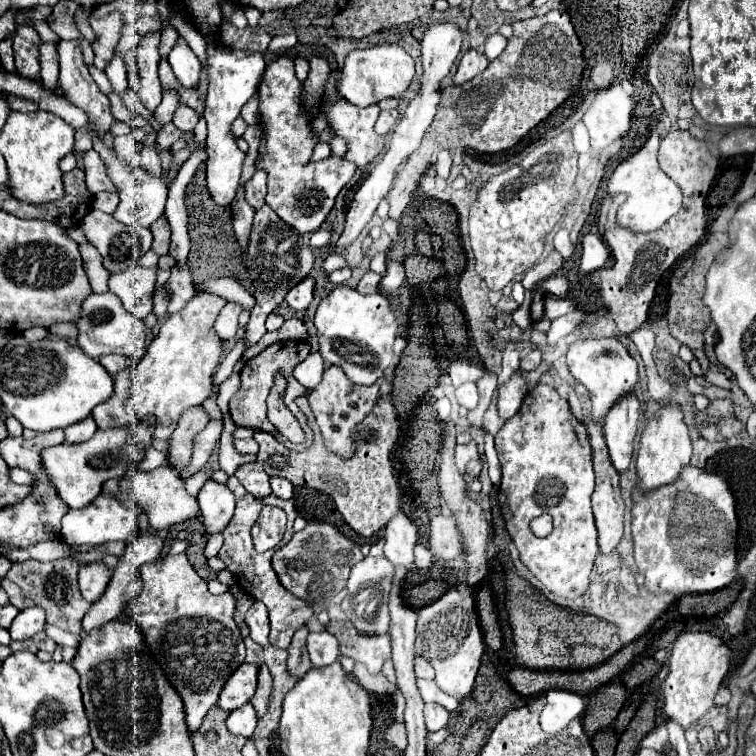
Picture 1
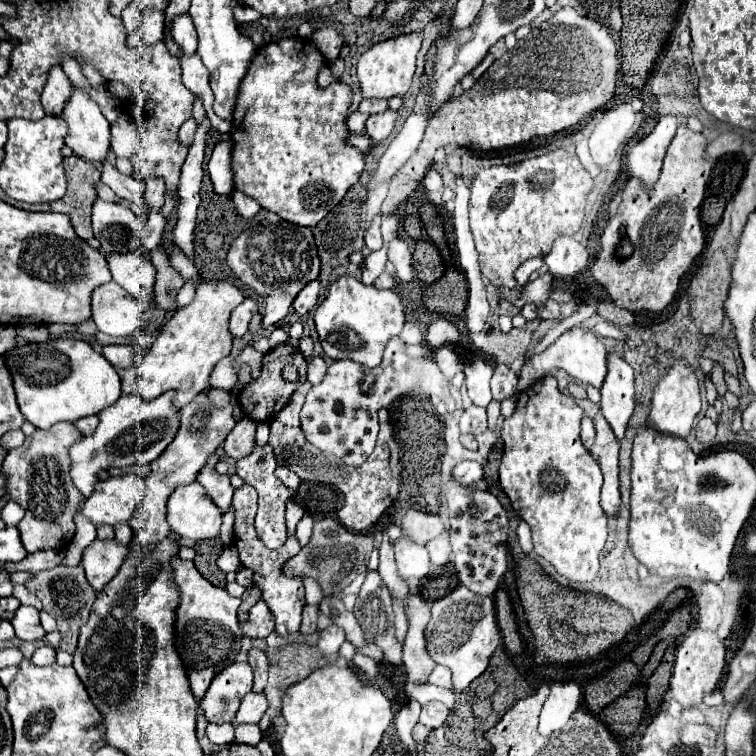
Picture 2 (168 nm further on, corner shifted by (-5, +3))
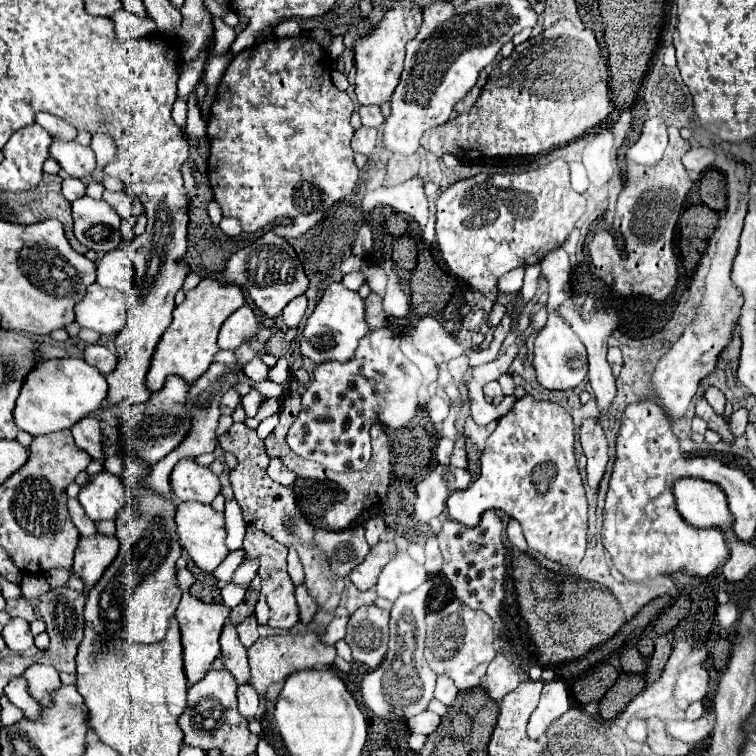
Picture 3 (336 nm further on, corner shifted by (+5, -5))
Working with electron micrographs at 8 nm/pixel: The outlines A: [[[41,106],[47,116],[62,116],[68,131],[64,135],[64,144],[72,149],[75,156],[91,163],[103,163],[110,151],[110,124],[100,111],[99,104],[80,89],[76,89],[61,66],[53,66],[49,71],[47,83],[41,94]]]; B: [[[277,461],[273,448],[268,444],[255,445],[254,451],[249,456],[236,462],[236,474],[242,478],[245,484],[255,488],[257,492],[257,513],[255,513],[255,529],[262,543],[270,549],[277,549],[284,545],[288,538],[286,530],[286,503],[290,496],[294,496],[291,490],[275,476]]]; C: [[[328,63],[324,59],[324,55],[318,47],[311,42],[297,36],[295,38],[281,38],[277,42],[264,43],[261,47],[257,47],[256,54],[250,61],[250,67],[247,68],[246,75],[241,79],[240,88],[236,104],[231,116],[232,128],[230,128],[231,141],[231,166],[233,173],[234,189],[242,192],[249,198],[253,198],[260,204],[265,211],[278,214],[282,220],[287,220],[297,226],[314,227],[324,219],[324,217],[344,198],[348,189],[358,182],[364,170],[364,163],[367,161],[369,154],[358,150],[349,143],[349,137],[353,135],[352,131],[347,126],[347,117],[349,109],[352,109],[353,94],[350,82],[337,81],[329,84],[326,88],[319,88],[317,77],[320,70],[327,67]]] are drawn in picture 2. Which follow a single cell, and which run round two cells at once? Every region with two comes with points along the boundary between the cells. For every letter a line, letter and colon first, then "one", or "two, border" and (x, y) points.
A: two, border (73, 87), (71, 95), (61, 111), (61, 115)
B: one
C: one

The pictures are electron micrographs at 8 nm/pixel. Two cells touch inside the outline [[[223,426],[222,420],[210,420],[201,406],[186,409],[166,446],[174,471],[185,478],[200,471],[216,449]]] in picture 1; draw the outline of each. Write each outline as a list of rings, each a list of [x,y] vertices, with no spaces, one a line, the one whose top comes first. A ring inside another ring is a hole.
[[[201,406],[186,409],[181,414],[175,432],[166,446],[169,461],[178,475],[183,475],[186,471],[194,451],[193,441],[209,421],[207,413]]]
[[[210,420],[206,427],[197,433],[194,443],[194,451],[191,457],[191,462],[188,464],[186,471],[183,473],[183,477],[191,477],[194,473],[197,473],[207,463],[210,455],[214,451],[221,433],[223,431],[222,420]]]

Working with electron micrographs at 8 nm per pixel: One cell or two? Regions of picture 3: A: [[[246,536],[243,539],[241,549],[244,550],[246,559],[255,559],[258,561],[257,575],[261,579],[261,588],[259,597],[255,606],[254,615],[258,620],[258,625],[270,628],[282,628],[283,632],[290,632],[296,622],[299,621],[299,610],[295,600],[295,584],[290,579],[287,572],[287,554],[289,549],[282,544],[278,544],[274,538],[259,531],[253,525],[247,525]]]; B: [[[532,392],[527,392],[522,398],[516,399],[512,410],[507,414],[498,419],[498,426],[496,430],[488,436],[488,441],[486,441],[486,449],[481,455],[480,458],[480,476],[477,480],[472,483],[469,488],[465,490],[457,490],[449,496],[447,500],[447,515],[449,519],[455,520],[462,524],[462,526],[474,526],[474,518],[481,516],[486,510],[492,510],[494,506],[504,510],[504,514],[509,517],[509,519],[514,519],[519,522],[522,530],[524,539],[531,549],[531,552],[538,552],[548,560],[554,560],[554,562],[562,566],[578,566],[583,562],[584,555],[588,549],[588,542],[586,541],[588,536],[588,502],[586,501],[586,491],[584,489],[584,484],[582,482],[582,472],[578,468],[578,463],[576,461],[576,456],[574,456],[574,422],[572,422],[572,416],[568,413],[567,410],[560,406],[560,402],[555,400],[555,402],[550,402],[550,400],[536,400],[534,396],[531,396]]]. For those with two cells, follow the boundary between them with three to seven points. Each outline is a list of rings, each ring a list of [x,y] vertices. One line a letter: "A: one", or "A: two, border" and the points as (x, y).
A: one
B: one

